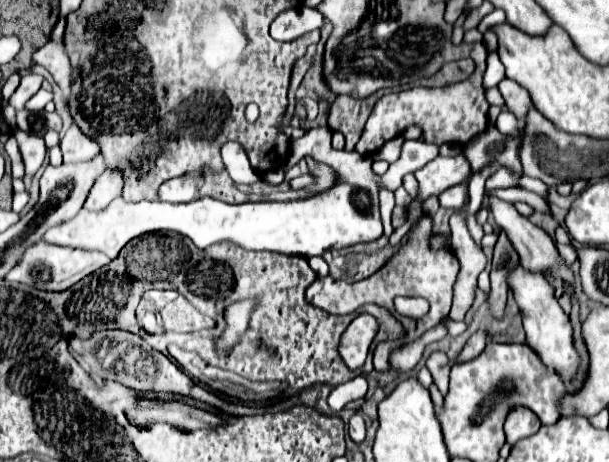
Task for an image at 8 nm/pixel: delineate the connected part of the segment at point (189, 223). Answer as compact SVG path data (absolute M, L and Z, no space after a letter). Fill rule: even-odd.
M327 126L323 128L311 128L307 130L307 134L303 138L299 138L300 142L306 143L304 148L299 150L307 150L307 154L311 154L313 160L327 164L331 170L335 170L337 174L337 182L335 186L331 186L325 192L319 192L315 196L309 196L305 200L291 200L291 202L243 202L243 204L225 204L219 202L215 198L197 198L193 202L187 204L169 204L169 202L137 202L137 204L129 204L125 202L121 196L115 198L105 210L101 212L89 212L85 208L79 210L79 214L75 218L71 218L69 222L63 222L61 226L53 226L53 230L45 232L45 242L49 244L59 244L59 246L71 246L77 250L86 250L91 252L103 252L109 258L115 258L119 254L119 250L133 238L141 236L141 234L149 234L149 232L161 232L161 230L171 230L177 234L183 234L187 238L193 240L193 244L197 248L207 248L211 244L217 242L233 242L245 250L269 250L269 252L279 252L279 254L297 254L297 256L321 256L325 250L331 248L345 248L357 242L369 242L369 240L377 240L383 234L383 224L381 224L381 216L379 216L379 190L387 188L387 190L395 190L401 184L401 178L407 172L415 172L421 166L425 166L427 162L431 162L433 158L439 156L439 146L431 146L427 142L421 140L405 140L401 146L401 156L389 166L389 170L383 176L373 174L371 165L372 158L370 156L361 156L355 150L347 152L347 150L333 150L331 148L331 132Z

